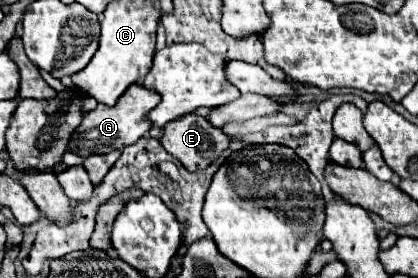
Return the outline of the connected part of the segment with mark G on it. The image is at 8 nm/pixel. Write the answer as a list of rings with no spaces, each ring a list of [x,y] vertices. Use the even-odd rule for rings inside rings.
[[[141,84],[129,86],[119,102],[115,106],[105,106],[105,104],[97,104],[95,110],[87,112],[83,122],[77,126],[77,130],[73,132],[67,148],[71,152],[75,152],[81,158],[87,158],[91,154],[107,154],[115,148],[123,148],[129,146],[133,142],[137,142],[139,138],[145,136],[145,132],[151,128],[151,122],[147,122],[145,114],[149,110],[153,110],[159,104],[159,96],[147,88],[143,88]]]

